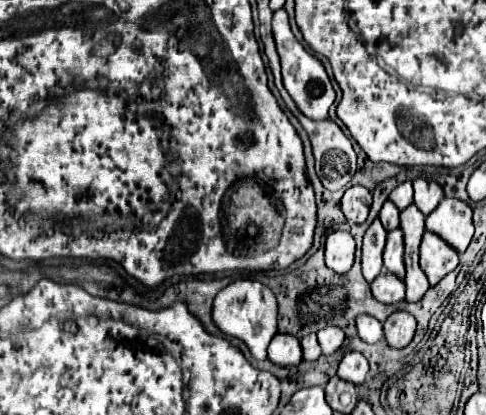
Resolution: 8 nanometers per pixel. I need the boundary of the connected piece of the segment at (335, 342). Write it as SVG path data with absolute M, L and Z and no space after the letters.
M327 325L317 333L317 341L321 345L323 355L333 355L343 345L343 339L345 339L345 333L335 325Z

